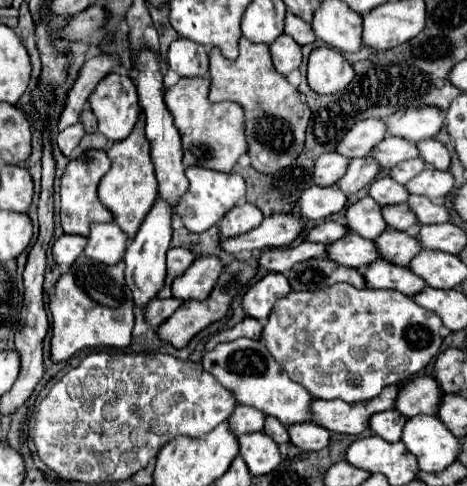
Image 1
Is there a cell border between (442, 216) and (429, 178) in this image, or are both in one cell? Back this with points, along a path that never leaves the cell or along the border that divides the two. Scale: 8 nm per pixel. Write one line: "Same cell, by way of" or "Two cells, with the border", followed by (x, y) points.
Two cells, with the border (409, 194), (421, 195), (424, 197), (429, 197), (430, 199), (433, 199), (435, 201), (442, 201)

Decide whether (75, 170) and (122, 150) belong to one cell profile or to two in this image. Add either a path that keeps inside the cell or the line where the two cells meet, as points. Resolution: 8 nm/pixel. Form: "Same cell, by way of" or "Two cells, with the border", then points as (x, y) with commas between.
Two cells, with the border (107, 150), (111, 167), (108, 173), (102, 177), (97, 192), (98, 199), (102, 202), (102, 205), (112, 212), (113, 222)

